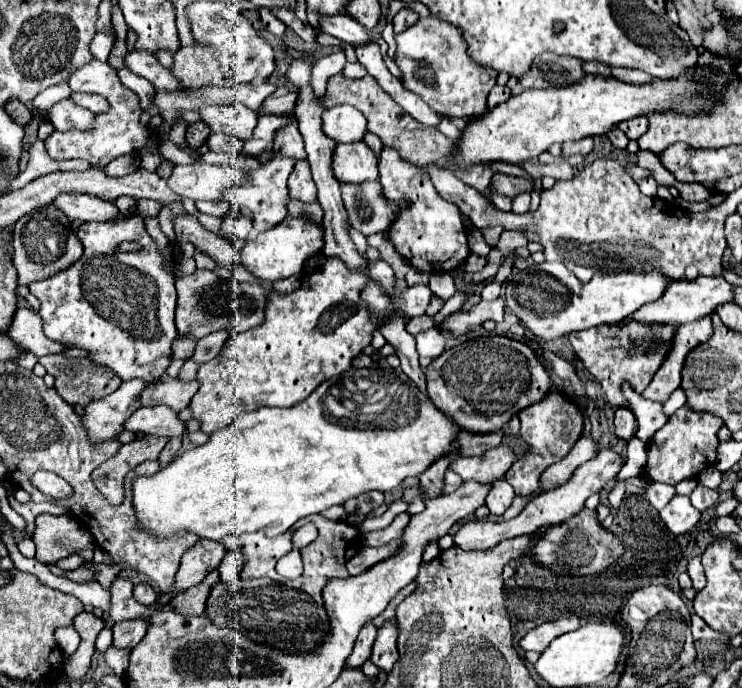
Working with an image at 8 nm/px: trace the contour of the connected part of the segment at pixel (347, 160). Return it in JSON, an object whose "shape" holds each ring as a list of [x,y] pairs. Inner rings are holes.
{"shape":[[[360,140],[338,144],[334,150],[334,174],[340,182],[366,182],[378,178],[378,156]]]}

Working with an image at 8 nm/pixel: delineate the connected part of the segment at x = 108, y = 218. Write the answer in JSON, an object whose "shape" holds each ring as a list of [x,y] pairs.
{"shape":[[[60,194],[54,204],[76,222],[118,222],[122,214],[112,202],[88,194]]]}

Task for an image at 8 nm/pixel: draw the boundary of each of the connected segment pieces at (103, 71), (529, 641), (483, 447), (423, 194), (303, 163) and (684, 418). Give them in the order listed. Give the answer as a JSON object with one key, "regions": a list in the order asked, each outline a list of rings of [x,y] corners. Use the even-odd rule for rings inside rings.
{"regions":[[[[98,60],[88,62],[80,70],[72,72],[68,84],[74,92],[96,92],[96,94],[104,96],[108,100],[110,108],[106,112],[94,116],[94,124],[90,130],[68,130],[68,132],[54,130],[54,134],[50,134],[44,140],[44,146],[46,146],[46,152],[50,158],[54,158],[54,160],[82,158],[82,160],[90,162],[92,166],[104,168],[110,160],[114,160],[118,156],[124,156],[124,154],[144,156],[158,148],[160,142],[158,142],[156,132],[152,132],[148,126],[140,124],[142,108],[140,108],[138,96],[120,82],[116,70],[108,62],[98,62]]],[[[566,616],[566,618],[558,618],[558,620],[552,620],[552,622],[546,622],[534,630],[530,630],[520,646],[524,650],[536,650],[536,652],[542,652],[554,638],[570,632],[570,630],[576,630],[580,626],[580,620],[578,616]]],[[[468,430],[458,434],[458,448],[462,456],[482,456],[490,448],[496,448],[502,444],[504,430],[494,430],[488,434],[472,434]]],[[[384,146],[380,152],[380,182],[388,198],[410,198],[410,208],[404,210],[388,230],[388,238],[402,258],[406,258],[416,270],[428,274],[450,272],[468,258],[470,248],[466,242],[466,228],[462,224],[460,210],[456,210],[456,204],[440,198],[422,168],[404,162],[398,150]],[[416,260],[420,260],[420,266]],[[428,266],[436,266],[436,270],[428,270]]],[[[296,160],[294,172],[288,180],[288,194],[294,200],[300,200],[304,204],[316,202],[316,184],[312,182],[308,160]]],[[[688,406],[678,408],[664,428],[660,428],[648,444],[648,476],[654,482],[666,482],[676,486],[684,478],[696,478],[702,470],[716,462],[718,438],[716,432],[724,422],[708,412],[694,412]]]]}

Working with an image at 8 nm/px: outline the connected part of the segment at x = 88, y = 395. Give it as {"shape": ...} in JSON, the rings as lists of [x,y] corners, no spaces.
{"shape":[[[52,354],[52,356],[42,356],[38,358],[38,362],[48,370],[48,374],[54,376],[56,384],[56,392],[68,402],[68,404],[80,404],[86,406],[88,402],[100,400],[104,396],[108,396],[110,392],[114,392],[120,386],[120,378],[108,370],[108,366],[100,366],[96,362],[92,362],[92,358],[68,358],[64,354]]]}

